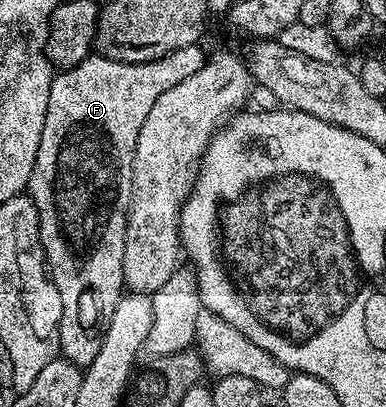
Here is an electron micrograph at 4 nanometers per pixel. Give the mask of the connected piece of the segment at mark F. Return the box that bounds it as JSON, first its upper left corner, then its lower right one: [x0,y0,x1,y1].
[28,45,208,368]

